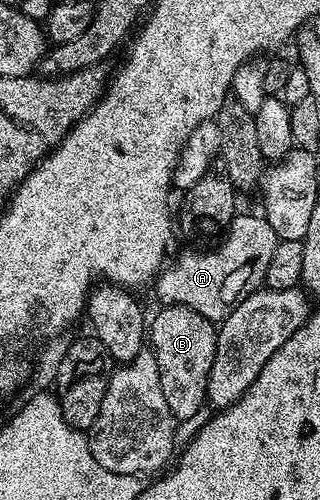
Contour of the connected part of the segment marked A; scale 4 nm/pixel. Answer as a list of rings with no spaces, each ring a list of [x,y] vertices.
[[[236,215],[220,242],[213,252],[182,253],[157,275],[154,289],[161,305],[190,306],[190,310],[198,310],[198,314],[207,320],[219,322],[264,284],[264,275],[270,266],[270,257],[274,254],[278,237],[274,226],[270,226],[263,215]]]

